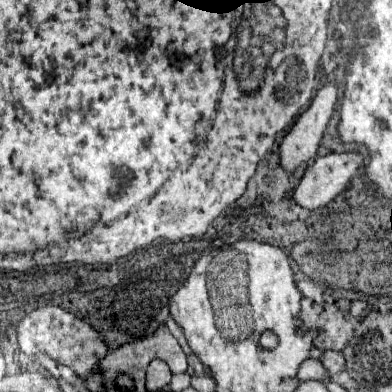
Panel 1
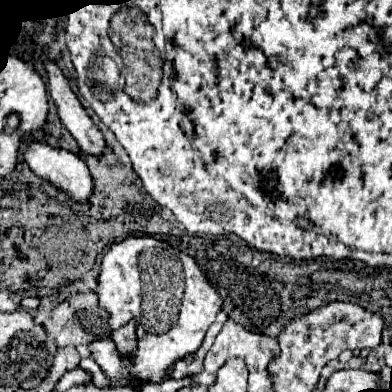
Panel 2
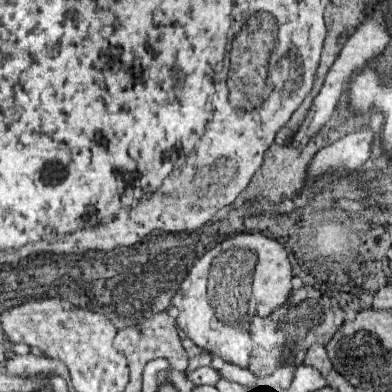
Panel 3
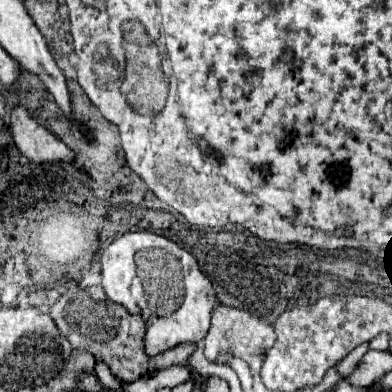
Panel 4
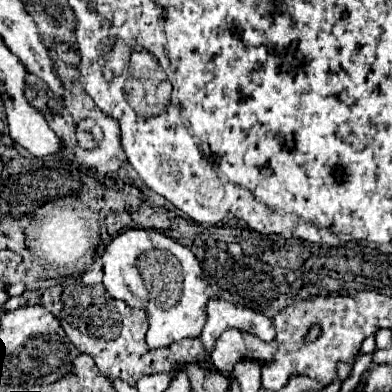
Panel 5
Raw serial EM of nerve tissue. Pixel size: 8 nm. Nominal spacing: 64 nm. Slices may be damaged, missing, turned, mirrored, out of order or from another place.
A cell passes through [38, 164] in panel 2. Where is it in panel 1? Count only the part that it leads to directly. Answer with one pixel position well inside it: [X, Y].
[326, 176]

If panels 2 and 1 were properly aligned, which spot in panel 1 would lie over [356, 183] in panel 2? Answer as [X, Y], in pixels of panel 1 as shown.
[35, 183]

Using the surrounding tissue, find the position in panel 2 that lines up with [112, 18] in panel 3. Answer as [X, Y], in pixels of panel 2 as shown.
[279, 18]

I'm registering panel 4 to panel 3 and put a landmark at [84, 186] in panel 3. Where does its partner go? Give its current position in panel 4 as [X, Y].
[307, 186]

